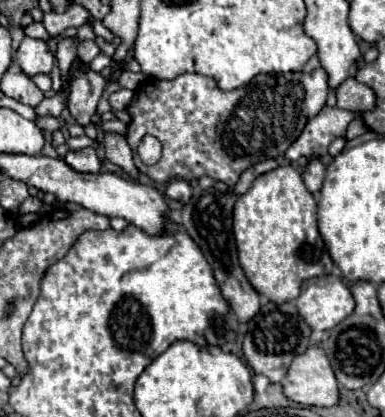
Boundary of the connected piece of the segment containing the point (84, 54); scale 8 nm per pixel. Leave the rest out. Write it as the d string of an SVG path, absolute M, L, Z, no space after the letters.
M83 40L81 44L79 44L79 50L77 50L77 56L83 60L83 62L91 62L97 54L99 54L101 50L99 50L99 46L97 46L97 42L95 40Z

